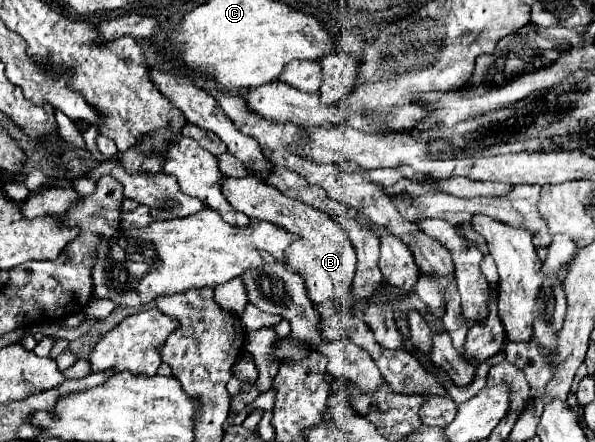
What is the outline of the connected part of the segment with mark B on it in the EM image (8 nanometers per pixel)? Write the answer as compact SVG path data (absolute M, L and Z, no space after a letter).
M223 177L223 193L233 209L245 213L253 221L269 221L299 237L299 241L295 241L293 247L285 251L285 259L287 265L299 271L301 279L305 281L307 297L311 303L337 301L341 303L341 309L349 307L355 275L355 249L339 223L309 205L301 205L301 201L293 201L269 183L259 181L257 177Z

